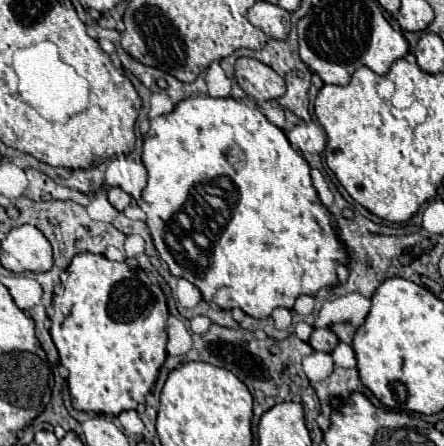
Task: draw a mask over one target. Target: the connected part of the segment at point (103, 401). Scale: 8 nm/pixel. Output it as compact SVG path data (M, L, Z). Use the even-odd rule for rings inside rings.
M80 253L72 259L64 293L52 299L50 335L60 353L60 363L68 369L68 387L74 409L118 415L144 403L146 393L158 377L158 369L166 359L166 321L168 307L162 289L148 279L142 269L134 269L124 261L110 261L104 255Z

